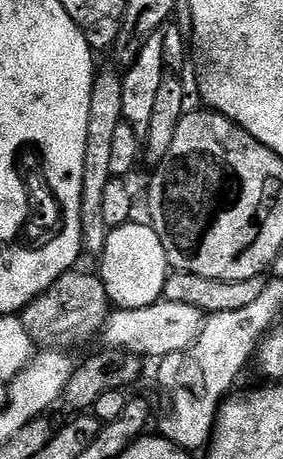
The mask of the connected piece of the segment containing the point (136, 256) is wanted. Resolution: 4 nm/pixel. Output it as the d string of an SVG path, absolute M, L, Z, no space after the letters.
M130 221L112 228L107 234L99 276L106 289L108 300L120 310L147 308L158 302L169 274L164 245L150 224Z

